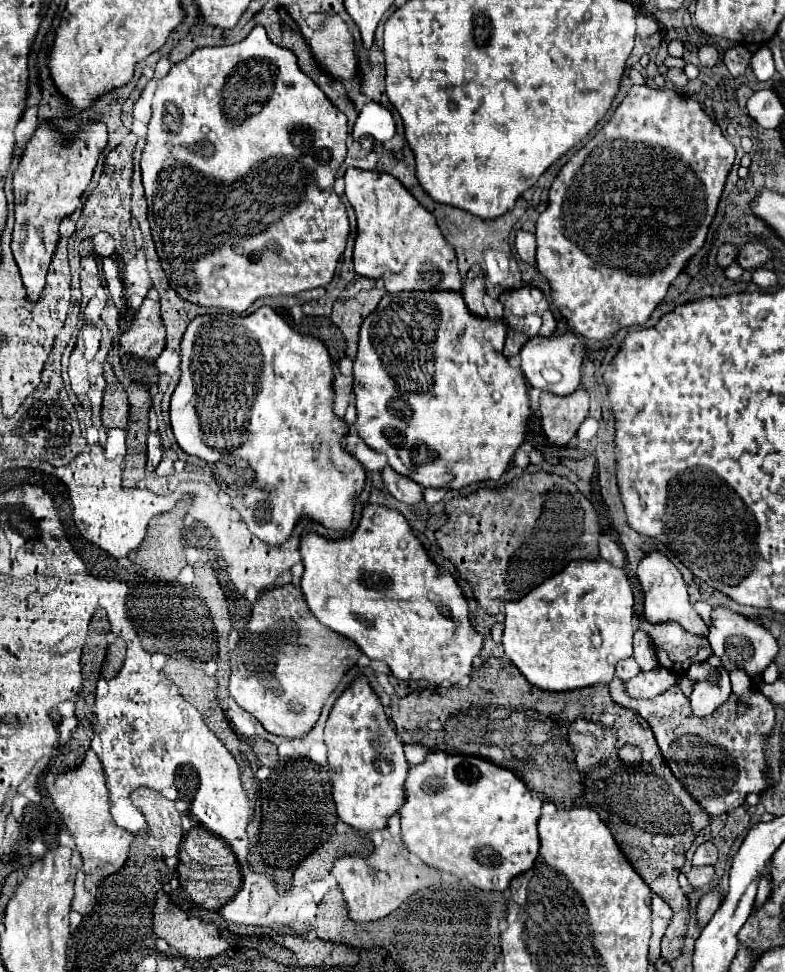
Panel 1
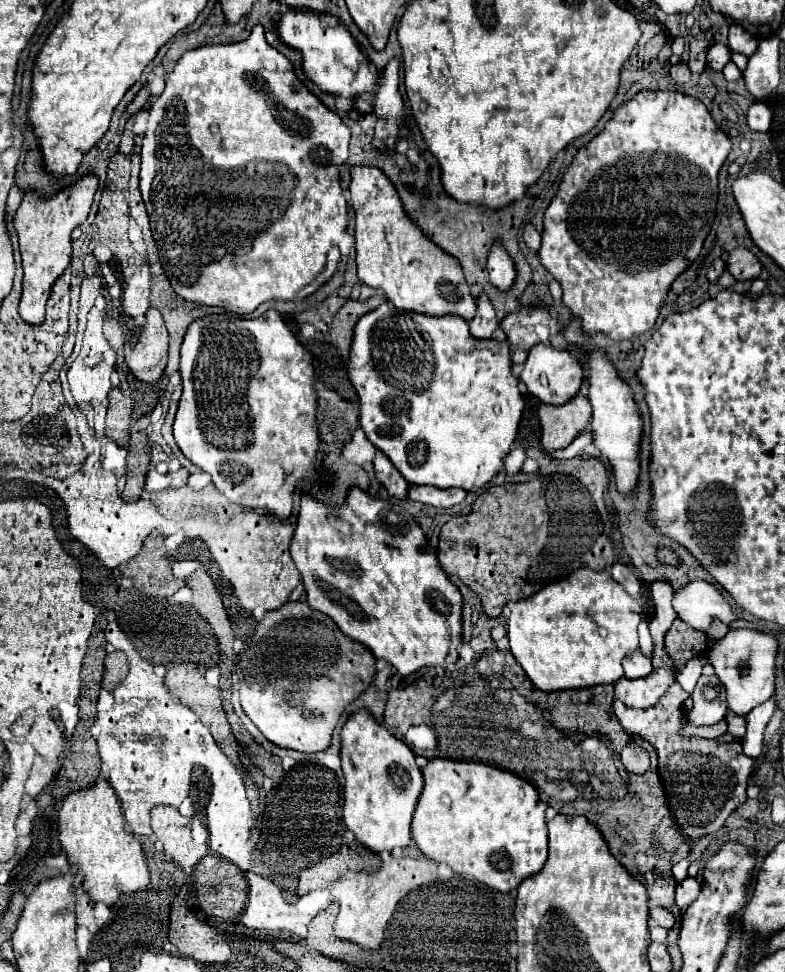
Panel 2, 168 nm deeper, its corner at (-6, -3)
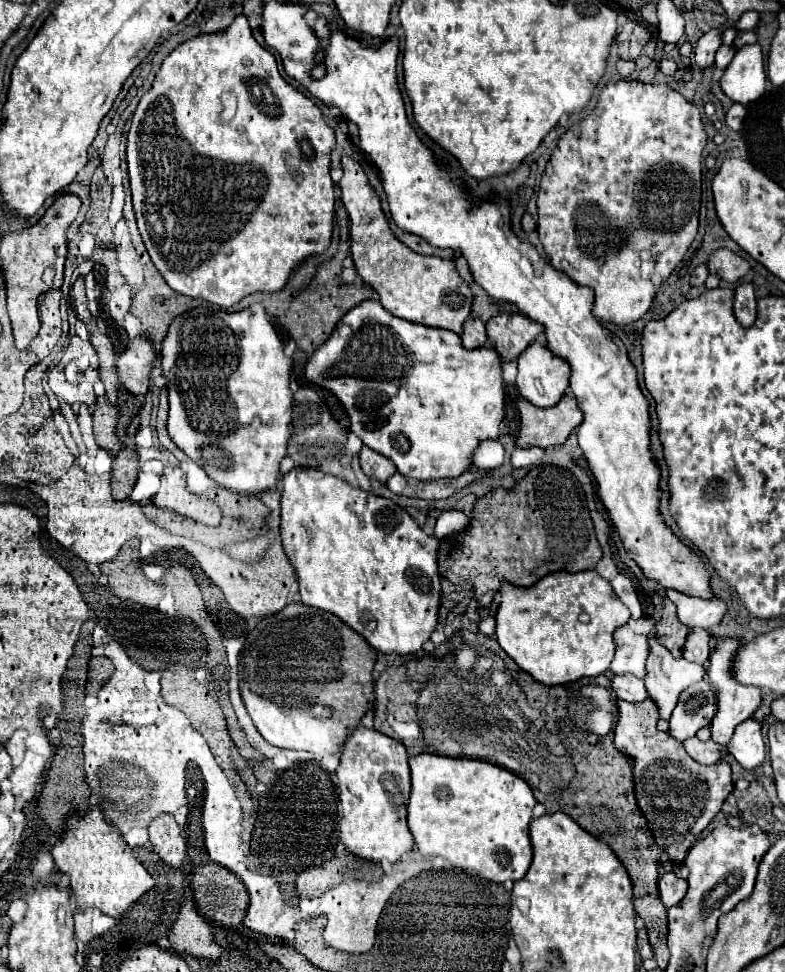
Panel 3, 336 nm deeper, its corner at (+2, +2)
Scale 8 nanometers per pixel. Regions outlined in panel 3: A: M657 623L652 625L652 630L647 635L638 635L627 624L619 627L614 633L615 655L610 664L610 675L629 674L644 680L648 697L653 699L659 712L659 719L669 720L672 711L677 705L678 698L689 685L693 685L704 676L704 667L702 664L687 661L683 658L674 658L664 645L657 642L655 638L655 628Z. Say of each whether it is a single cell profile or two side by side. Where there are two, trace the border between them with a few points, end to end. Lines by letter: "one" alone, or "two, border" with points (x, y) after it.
A: two, border (647, 636), (648, 653), (644, 663), (646, 671), (643, 678)

